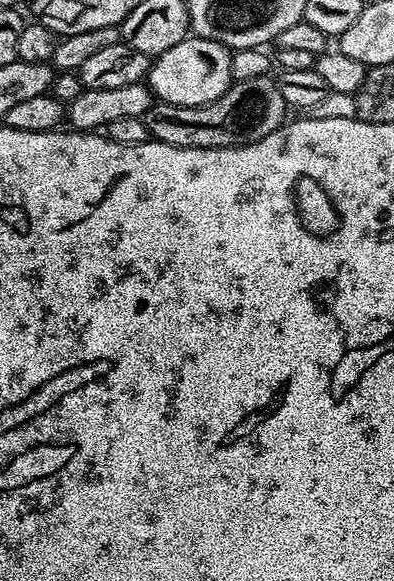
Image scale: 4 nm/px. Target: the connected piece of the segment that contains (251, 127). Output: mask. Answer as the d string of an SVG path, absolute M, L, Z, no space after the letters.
M262 77L235 81L220 97L203 106L173 106L167 102L155 101L141 120L153 141L180 148L224 148L247 146L268 136L283 125L286 113L288 107L284 96L278 97L278 102L266 98Z

